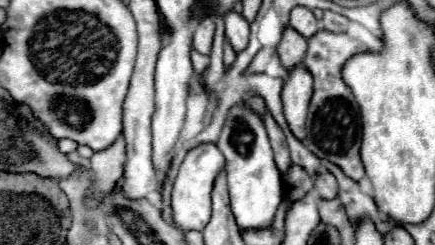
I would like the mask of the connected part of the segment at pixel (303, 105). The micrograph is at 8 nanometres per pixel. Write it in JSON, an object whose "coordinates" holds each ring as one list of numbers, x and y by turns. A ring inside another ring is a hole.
{"coordinates":[[296,65,288,71,282,87,282,105,286,121,298,139,304,139,304,123,308,103,312,99,312,75,304,65]]}

